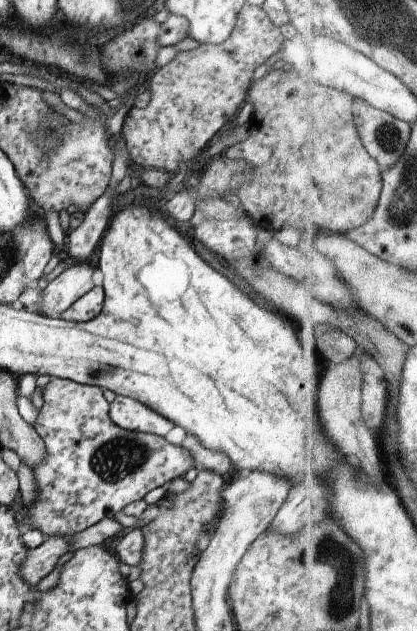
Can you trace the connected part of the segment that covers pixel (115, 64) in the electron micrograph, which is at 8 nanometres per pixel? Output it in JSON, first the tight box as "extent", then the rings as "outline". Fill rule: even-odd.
{"extent":[101,17,162,79],"outline":[[[153,17],[136,21],[117,37],[114,37],[101,50],[102,67],[110,74],[123,73],[122,79],[133,71],[149,72],[156,70],[154,61],[162,45],[158,43],[161,23]]]}

